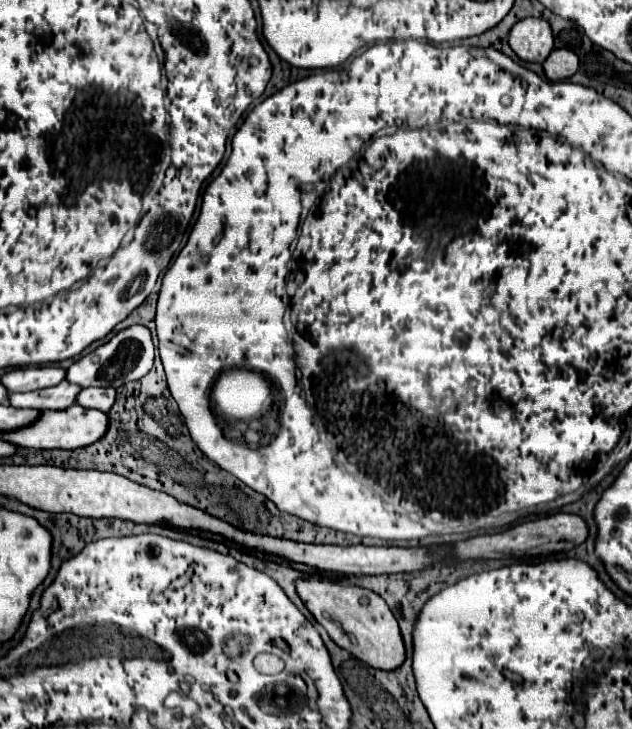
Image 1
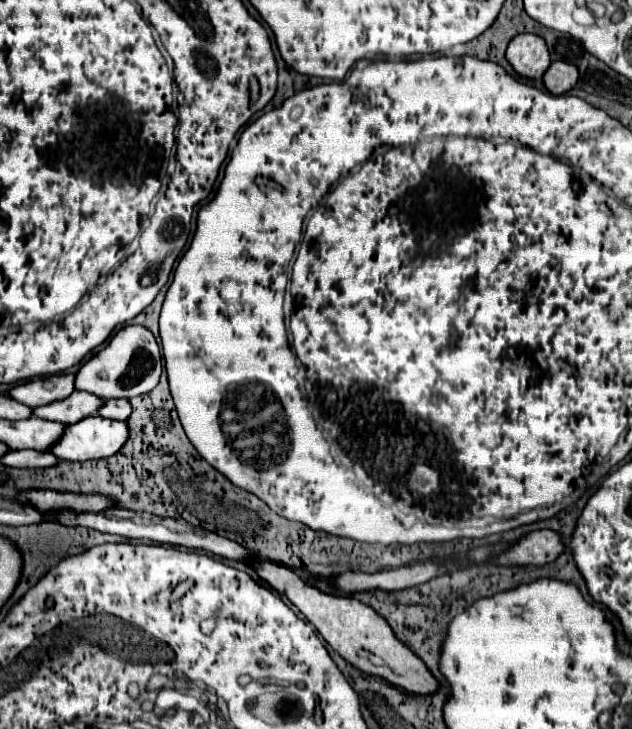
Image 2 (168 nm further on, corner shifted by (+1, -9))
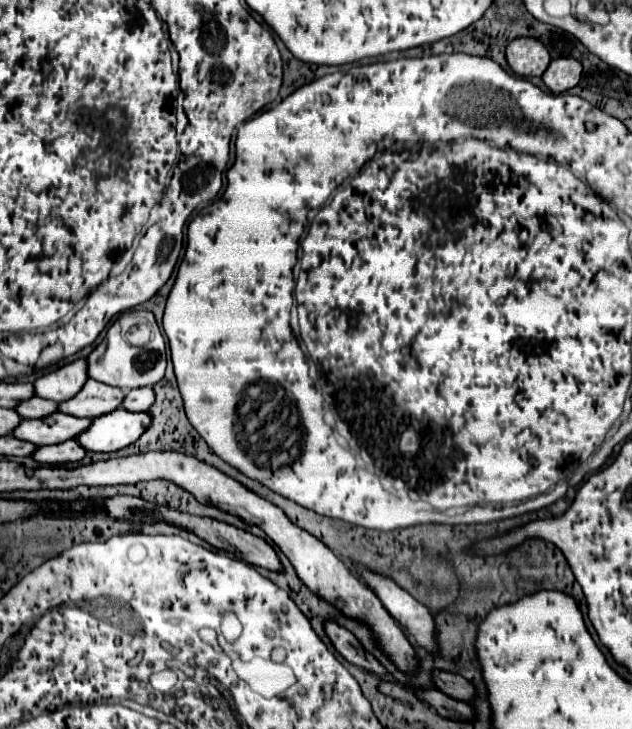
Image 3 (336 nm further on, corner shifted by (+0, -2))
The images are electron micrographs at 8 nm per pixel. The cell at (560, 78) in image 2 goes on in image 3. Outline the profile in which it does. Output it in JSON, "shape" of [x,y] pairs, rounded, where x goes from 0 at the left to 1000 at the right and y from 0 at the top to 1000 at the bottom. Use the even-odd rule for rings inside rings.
{"shape":[[[878,81],[859,100],[859,114],[875,125],[875,128],[891,128],[903,119],[910,119],[919,108],[919,86],[910,81]]]}

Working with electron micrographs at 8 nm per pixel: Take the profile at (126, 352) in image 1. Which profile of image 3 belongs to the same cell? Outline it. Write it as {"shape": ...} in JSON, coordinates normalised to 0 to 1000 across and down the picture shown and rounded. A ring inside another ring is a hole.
{"shape":[[[185,438],[172,449],[166,465],[144,481],[138,495],[141,495],[141,517],[144,520],[153,520],[153,523],[179,528],[179,531],[191,531],[195,536],[245,528],[261,514],[261,495],[264,495],[261,465],[258,465],[248,443],[239,438],[239,465],[226,476],[207,473],[204,468],[198,468],[191,462],[191,449],[188,449],[188,438]]]}

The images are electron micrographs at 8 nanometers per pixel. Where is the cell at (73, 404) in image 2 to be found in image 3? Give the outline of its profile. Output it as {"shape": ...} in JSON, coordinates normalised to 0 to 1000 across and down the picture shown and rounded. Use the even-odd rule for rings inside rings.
{"shape":[[[141,520],[116,547],[97,553],[93,564],[116,572],[150,575],[191,558],[195,547],[198,547],[198,536],[191,536],[188,531],[176,531],[150,520]]]}

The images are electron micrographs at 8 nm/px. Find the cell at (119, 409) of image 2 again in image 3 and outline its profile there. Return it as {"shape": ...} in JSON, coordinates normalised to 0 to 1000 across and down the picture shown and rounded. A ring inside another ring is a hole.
{"shape":[[[226,531],[226,534],[214,534],[204,536],[198,545],[195,558],[204,564],[233,564],[239,556],[245,553],[245,539],[239,531]]]}

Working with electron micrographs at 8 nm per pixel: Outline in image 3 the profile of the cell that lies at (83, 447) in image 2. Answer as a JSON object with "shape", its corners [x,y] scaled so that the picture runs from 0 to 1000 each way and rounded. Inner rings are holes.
{"shape":[[[188,558],[172,569],[160,569],[147,575],[141,591],[131,591],[122,599],[122,605],[138,619],[179,621],[214,608],[214,602],[220,602],[236,583],[239,583],[239,567],[233,564],[210,567]]]}

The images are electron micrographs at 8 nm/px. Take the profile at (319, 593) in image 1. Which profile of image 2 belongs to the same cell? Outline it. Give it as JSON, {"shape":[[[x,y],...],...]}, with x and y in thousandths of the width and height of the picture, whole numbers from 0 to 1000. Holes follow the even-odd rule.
{"shape":[[[408,765],[405,771],[399,771],[399,776],[415,796],[421,796],[437,812],[449,815],[487,848],[487,853],[494,853],[500,859],[500,864],[525,886],[528,894],[535,894],[547,908],[554,908],[566,919],[573,919],[585,927],[598,927],[598,930],[617,936],[620,941],[630,941],[630,944],[636,944],[642,949],[655,949],[655,952],[684,952],[693,944],[693,936],[674,919],[671,908],[636,878],[627,875],[617,856],[601,842],[595,842],[595,837],[589,831],[582,831],[563,820],[516,815],[516,812],[503,809],[500,804],[487,801],[484,796],[478,796],[459,779],[440,776],[418,765]],[[566,892],[589,894],[598,903],[598,908],[570,903]]]}

